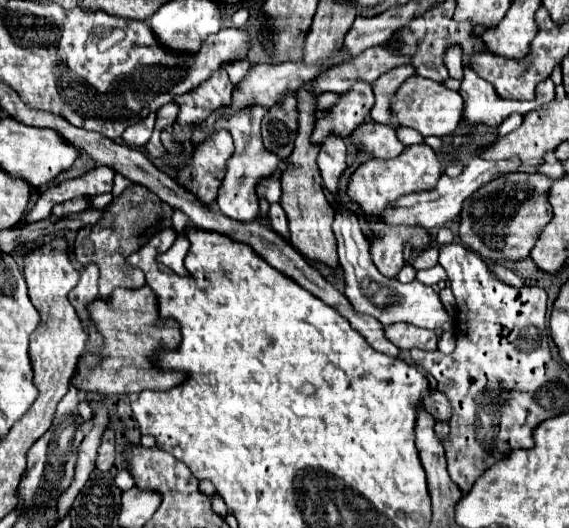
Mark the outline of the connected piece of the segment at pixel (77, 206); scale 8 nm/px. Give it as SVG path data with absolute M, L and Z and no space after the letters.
M85 197L69 199L69 201L65 201L65 203L55 205L55 207L53 207L53 215L65 217L65 215L71 215L71 213L85 211L88 206L88 200Z

